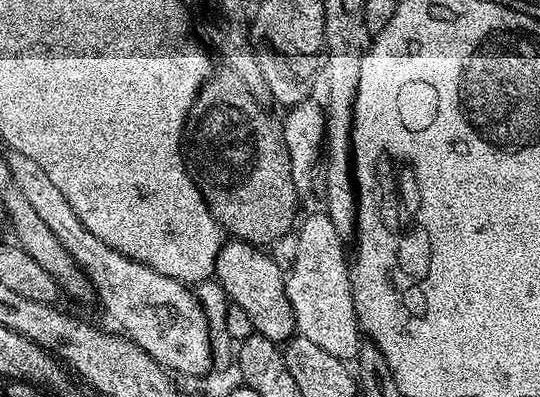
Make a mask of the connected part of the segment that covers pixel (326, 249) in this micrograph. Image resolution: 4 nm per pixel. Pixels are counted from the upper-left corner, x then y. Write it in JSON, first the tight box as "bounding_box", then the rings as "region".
{"bounding_box":[286,213,362,363],"region":[[[312,213],[298,225],[298,255],[294,267],[287,270],[286,284],[290,307],[294,311],[299,336],[310,339],[327,354],[347,363],[355,362],[362,344],[360,320],[356,317],[349,258],[344,258],[342,239],[328,214]]]}

